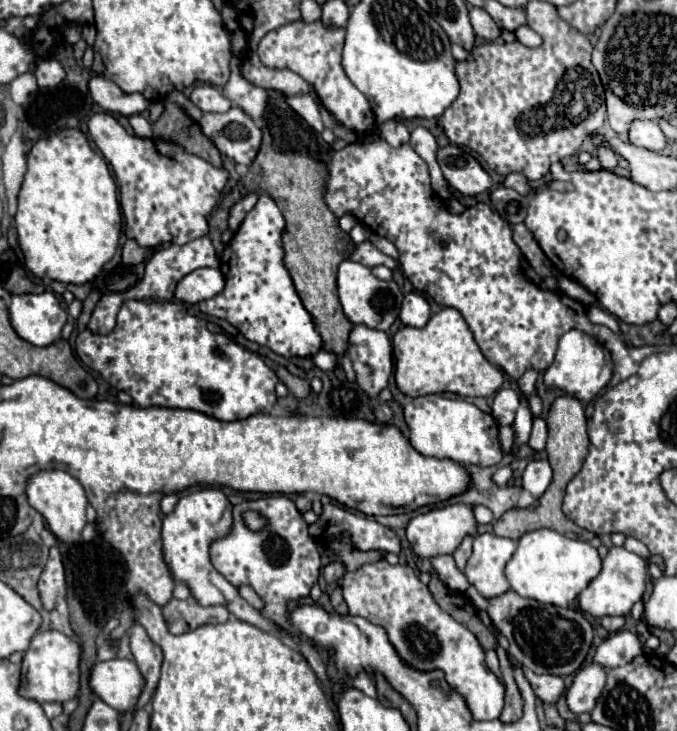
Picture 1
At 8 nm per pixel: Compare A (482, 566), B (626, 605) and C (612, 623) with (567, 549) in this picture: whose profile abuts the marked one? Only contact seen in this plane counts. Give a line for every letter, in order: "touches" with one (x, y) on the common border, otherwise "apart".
A: touches (505, 566)
B: touches (590, 581)
C: apart

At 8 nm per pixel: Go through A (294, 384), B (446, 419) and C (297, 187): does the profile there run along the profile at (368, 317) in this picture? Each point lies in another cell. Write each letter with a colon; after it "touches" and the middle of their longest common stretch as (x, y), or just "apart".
A: apart
B: apart
C: touches (338, 295)

